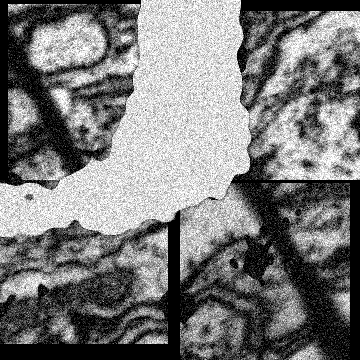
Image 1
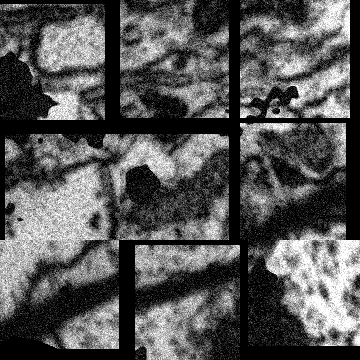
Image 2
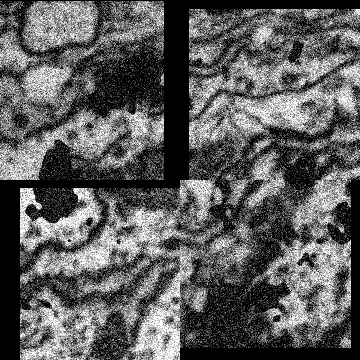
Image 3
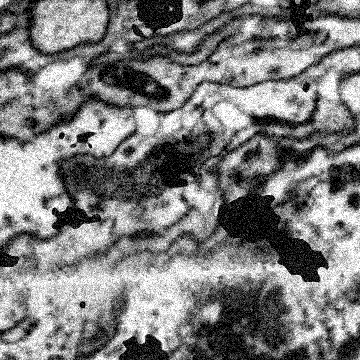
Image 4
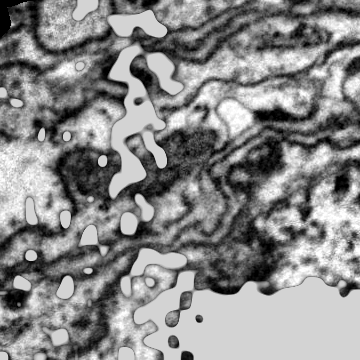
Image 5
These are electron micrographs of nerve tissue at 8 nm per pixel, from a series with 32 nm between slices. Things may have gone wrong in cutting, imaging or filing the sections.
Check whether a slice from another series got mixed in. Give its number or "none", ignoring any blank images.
none

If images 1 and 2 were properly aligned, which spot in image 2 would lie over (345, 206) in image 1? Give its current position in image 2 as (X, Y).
(188, 229)

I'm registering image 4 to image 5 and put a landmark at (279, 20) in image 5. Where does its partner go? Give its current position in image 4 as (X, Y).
(273, 21)

